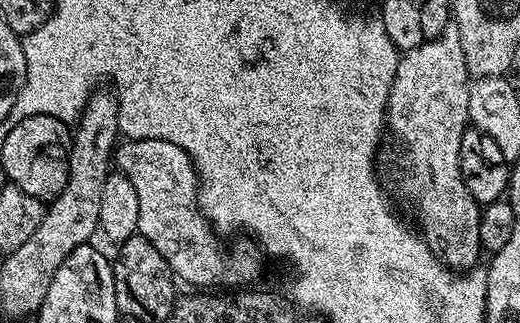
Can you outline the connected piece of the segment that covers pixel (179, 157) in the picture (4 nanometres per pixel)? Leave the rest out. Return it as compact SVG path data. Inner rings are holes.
M124 140L114 151L114 166L119 173L128 177L130 184L134 186L134 192L138 192L138 233L150 240L150 244L154 244L158 252L162 252L166 264L181 283L189 282L192 285L189 287L192 288L212 288L210 286L219 278L227 276L228 258L220 247L221 239L213 230L212 223L203 216L192 218L192 210L194 214L198 206L198 179L196 169L185 150L166 140Z

